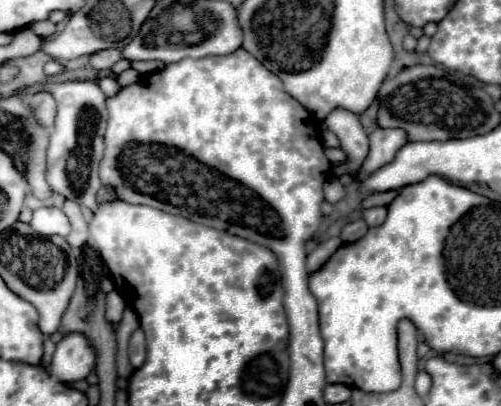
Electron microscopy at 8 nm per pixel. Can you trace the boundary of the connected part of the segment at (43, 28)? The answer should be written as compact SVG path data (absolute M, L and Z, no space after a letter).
M51 21L33 23L31 31L33 31L33 33L37 33L39 37L49 37L49 35L53 35L53 33L55 33L55 23L51 23Z

